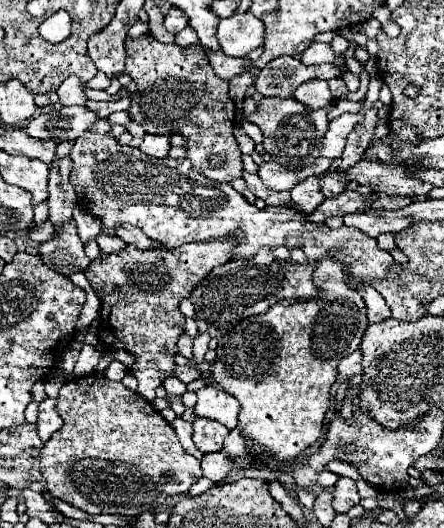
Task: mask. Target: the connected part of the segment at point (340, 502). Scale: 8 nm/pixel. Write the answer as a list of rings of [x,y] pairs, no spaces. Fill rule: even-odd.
[[[338,478],[338,482],[332,488],[332,494],[334,494],[334,510],[336,512],[348,512],[352,506],[356,506],[360,502],[356,484],[350,478]]]

